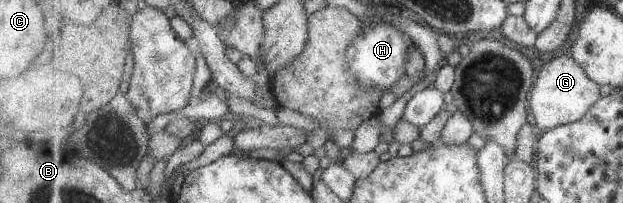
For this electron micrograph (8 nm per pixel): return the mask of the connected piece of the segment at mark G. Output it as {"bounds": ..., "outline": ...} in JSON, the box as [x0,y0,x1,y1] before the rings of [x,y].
{"bounds":[530,54,602,133],"outline":[[[569,54],[549,61],[540,70],[534,88],[530,93],[531,122],[537,128],[538,132],[542,133],[559,126],[567,125],[568,123],[579,121],[589,112],[590,107],[602,98],[601,94],[599,94],[599,87],[600,85],[597,82],[589,79],[583,66],[579,65]]]}

